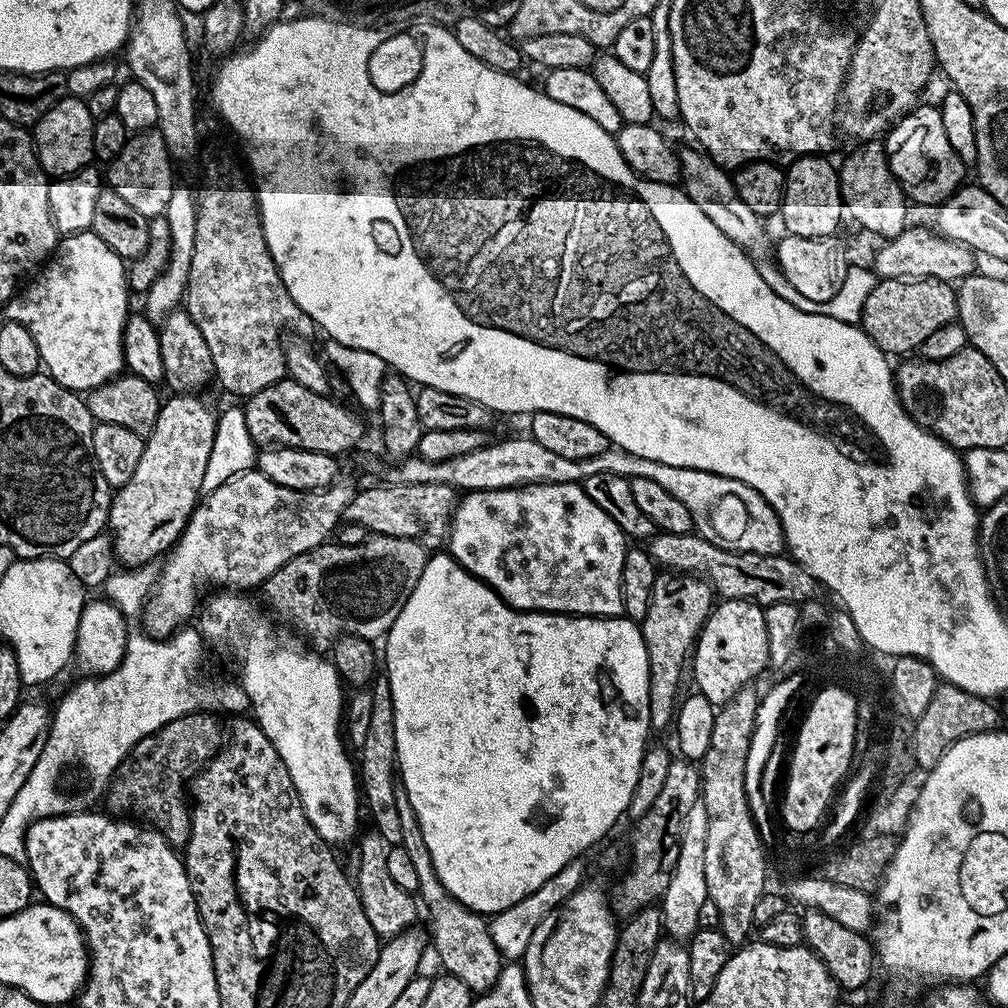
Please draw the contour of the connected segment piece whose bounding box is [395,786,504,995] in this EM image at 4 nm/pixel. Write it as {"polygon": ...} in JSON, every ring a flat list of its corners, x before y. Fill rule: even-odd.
{"polygon":[[402,786,395,790,397,811,401,816,402,848,406,850,409,859,413,861,414,870,417,871,419,890,418,896,421,905,428,912,428,936,430,944,445,967,449,975,458,977,460,982,465,982,468,989,475,995,488,992,501,974,504,959,500,955,497,946,494,945,492,935,488,932,487,919,481,914,470,911,462,906,442,886,441,880,434,870,433,859,430,858,430,850,426,847,425,838,422,837,421,827,418,826,414,808,410,806,410,798]]}

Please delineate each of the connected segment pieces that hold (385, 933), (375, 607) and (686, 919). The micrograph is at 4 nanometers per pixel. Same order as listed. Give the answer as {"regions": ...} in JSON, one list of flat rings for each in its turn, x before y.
{"regions":[[[368,830,360,840,360,857,356,860,356,876,354,872,354,883,356,892,360,895,362,910,366,910,366,918,370,918,370,926,374,926,377,936,381,938,391,938,399,936,401,932,407,932,413,927,416,920,416,908,418,910,418,900,415,895,402,886,398,886,389,873,386,854,390,845,382,834,375,830]],[[372,534,361,545,325,542,306,554,298,554,298,558,290,558,286,566,270,574,270,578,262,585,262,593,268,599,269,606,286,623,293,624,313,649,331,649,340,636,346,635,376,642,387,633,390,626,394,626,398,614,402,614,402,606,406,606,406,598,410,598,414,586,418,586,418,578,422,578,422,570,429,555,429,549,410,538]],[[698,802,684,820,684,827,680,833,678,862,670,878,670,886,662,897,663,931,680,942,687,941,699,929,698,910,701,909,702,902,708,900,706,890,707,829,706,806,703,802]]]}

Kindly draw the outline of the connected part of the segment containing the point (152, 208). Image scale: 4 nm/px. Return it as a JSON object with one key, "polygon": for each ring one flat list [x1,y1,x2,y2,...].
{"polygon":[[159,130,138,132,129,135,126,146,122,146,122,154,118,154,118,158,114,158,107,165,106,184,129,206,134,206,138,214,149,218,163,216,174,187,172,164,174,165,174,158,169,155,168,147]]}

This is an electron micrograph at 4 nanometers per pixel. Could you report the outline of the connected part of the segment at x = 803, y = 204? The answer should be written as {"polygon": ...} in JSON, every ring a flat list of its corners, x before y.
{"polygon":[[823,155,801,156,787,165,784,178,784,201,780,204,779,219,784,219,783,231,789,236,822,238,833,235,845,215,845,204,840,194,837,165,824,160]]}

